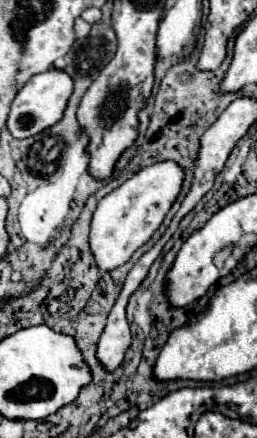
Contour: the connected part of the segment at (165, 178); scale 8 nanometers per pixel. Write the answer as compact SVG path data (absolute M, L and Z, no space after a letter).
M165 160L135 172L119 188L115 188L111 194L99 200L97 210L93 212L89 234L91 254L99 270L111 272L123 266L131 258L131 254L153 236L153 232L161 226L165 214L173 206L175 198L179 196L181 184L183 184L181 166L177 166L177 162Z

